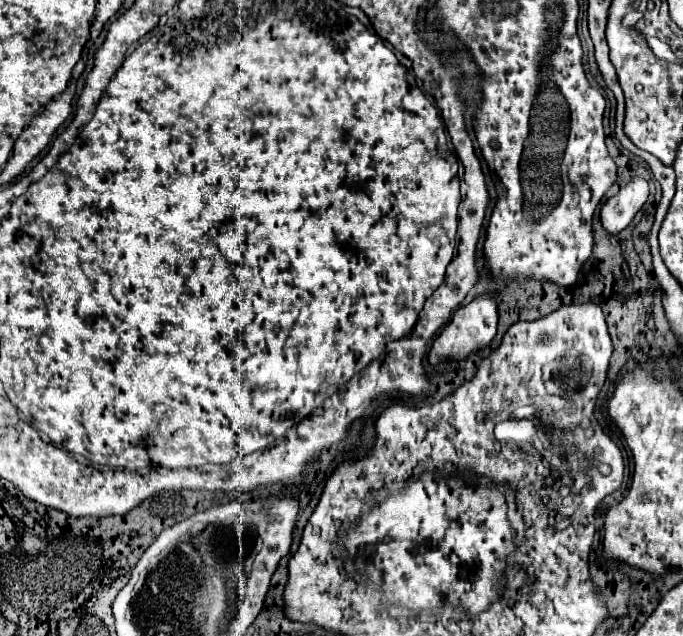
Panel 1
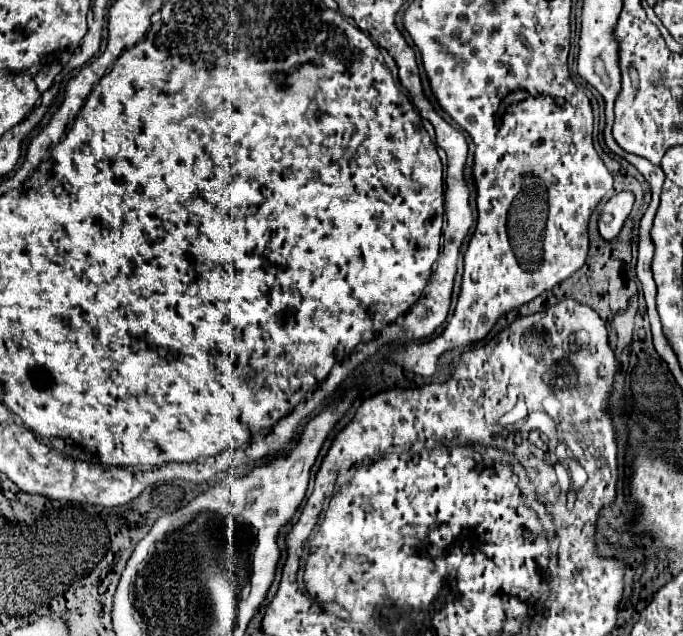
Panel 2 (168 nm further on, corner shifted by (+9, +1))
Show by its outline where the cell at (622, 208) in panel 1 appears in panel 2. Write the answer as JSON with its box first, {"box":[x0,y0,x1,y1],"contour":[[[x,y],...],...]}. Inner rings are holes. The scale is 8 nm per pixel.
{"box":[599,192,635,240],"contour":[[[619,192],[607,200],[599,214],[599,234],[605,240],[613,240],[619,234],[625,218],[633,208],[633,202],[635,202],[633,192]]]}

